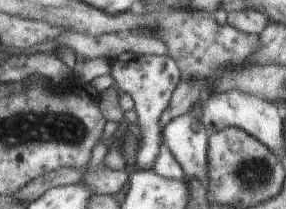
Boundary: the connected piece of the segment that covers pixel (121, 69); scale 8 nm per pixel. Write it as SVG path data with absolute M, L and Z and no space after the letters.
M122 52L111 60L113 86L119 93L126 93L133 100L137 123L135 135L138 139L135 164L140 172L152 171L162 142L160 118L168 107L175 87L180 83L180 72L174 60L168 56L144 55Z

